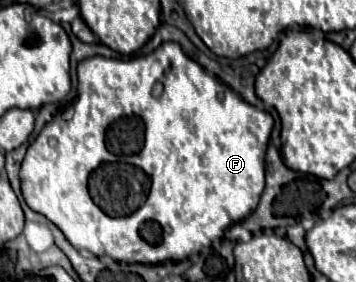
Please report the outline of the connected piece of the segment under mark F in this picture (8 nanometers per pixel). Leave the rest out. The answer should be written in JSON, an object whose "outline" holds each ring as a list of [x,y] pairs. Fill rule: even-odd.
{"outline":[[[162,43],[156,51],[152,51],[146,57],[132,57],[132,59],[106,59],[106,57],[90,57],[84,59],[78,65],[78,95],[74,101],[74,117],[70,121],[54,117],[53,121],[49,122],[40,135],[34,139],[34,143],[28,147],[26,157],[22,161],[20,167],[20,183],[22,183],[22,197],[28,203],[28,207],[36,213],[42,213],[48,221],[52,221],[56,227],[60,227],[60,231],[64,231],[64,237],[78,249],[86,249],[94,255],[108,255],[116,261],[126,261],[126,263],[144,263],[144,265],[152,265],[152,263],[164,263],[164,261],[184,261],[186,257],[190,257],[192,253],[200,251],[202,247],[212,245],[216,239],[224,237],[224,231],[242,221],[246,215],[250,215],[262,195],[264,189],[264,155],[266,155],[266,145],[269,144],[272,132],[272,115],[266,111],[256,109],[254,105],[242,101],[232,89],[228,89],[228,85],[220,83],[220,79],[208,75],[196,61],[192,61],[190,57],[184,55],[184,51],[180,49],[178,43]],[[112,161],[122,161],[122,163],[132,163],[136,167],[140,167],[152,181],[150,193],[146,203],[134,211],[128,217],[108,217],[100,211],[98,205],[94,205],[94,201],[88,195],[88,177],[90,173],[100,165],[100,163],[112,163]],[[146,221],[158,221],[164,229],[164,239],[160,245],[150,245],[146,243],[138,229],[142,223]]]}

